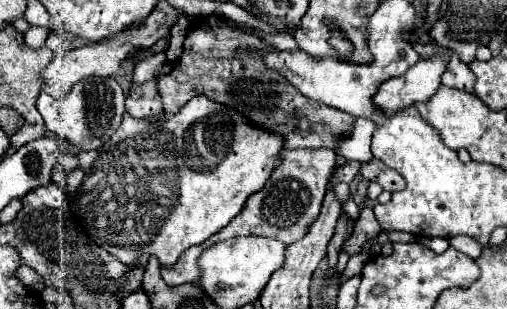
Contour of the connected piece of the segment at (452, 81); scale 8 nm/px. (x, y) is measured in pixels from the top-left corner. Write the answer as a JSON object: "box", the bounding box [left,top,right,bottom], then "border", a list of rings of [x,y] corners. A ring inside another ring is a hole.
{"box":[441,54,475,92],"border":[[[457,54],[451,56],[451,62],[449,62],[449,68],[445,70],[441,82],[449,88],[459,88],[459,90],[465,90],[465,92],[473,92],[473,84],[475,84],[475,74],[469,70],[467,64],[463,64],[459,60]]]}

